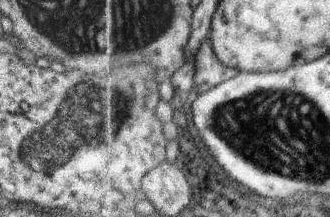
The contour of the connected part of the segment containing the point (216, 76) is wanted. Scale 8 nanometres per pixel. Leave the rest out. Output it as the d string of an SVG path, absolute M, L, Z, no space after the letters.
M208 39L195 58L195 90L198 95L207 93L220 83L229 78L234 78L240 71L224 66L211 45L211 39Z

